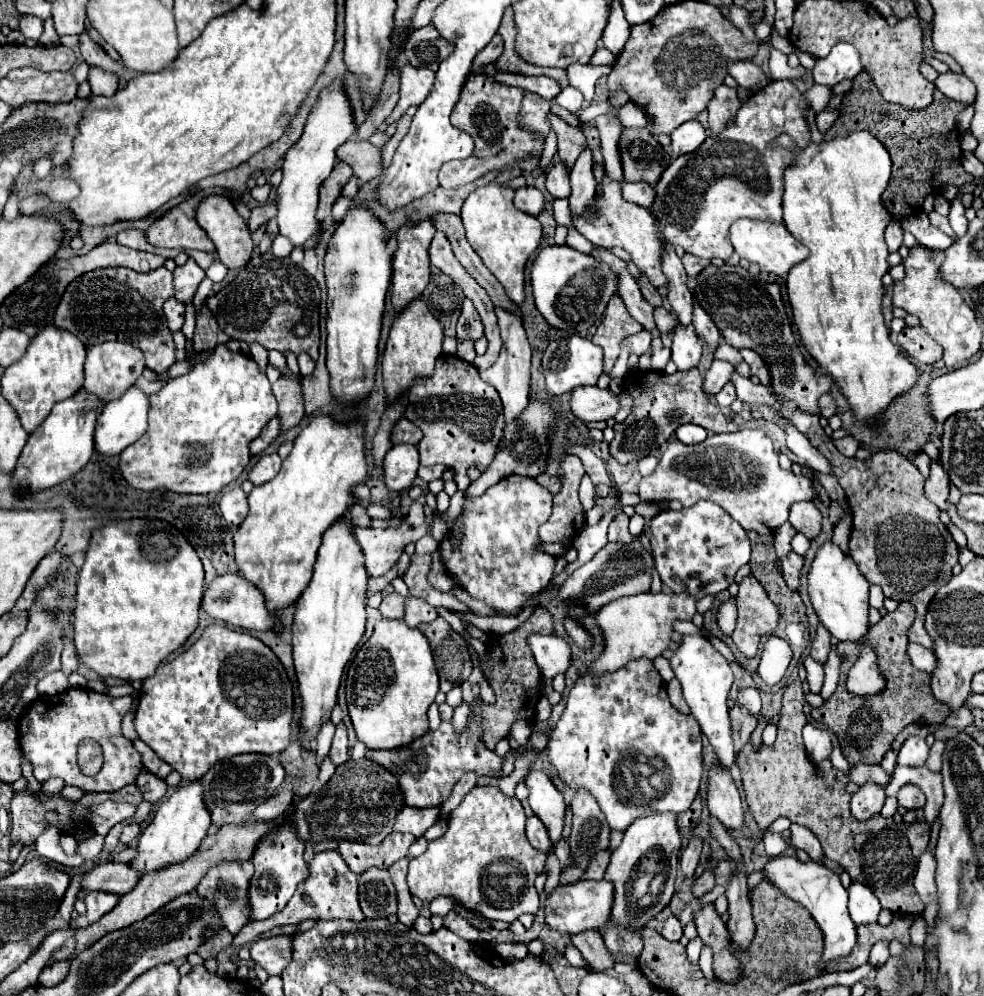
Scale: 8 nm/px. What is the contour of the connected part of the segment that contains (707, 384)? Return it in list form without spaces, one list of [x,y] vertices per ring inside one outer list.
[[[713,360],[711,368],[705,374],[705,382],[703,382],[703,390],[707,394],[717,394],[731,378],[731,374],[735,372],[735,366],[727,360]]]

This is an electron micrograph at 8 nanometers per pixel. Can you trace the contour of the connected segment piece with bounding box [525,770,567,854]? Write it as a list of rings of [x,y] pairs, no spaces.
[[[531,770],[525,778],[525,784],[531,790],[529,792],[529,806],[533,808],[533,814],[539,816],[547,828],[547,834],[551,838],[549,854],[553,854],[555,844],[561,840],[567,804],[563,800],[563,794],[553,786],[553,782],[549,780],[549,776],[545,772]]]

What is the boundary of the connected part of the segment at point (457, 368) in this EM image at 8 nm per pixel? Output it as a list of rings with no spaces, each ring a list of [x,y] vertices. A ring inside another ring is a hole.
[[[447,354],[437,358],[435,372],[429,380],[421,380],[411,388],[403,416],[417,424],[425,434],[417,446],[420,465],[445,464],[455,472],[455,482],[461,490],[471,484],[467,478],[471,466],[491,464],[505,428],[503,404],[495,388],[479,378],[473,364]]]

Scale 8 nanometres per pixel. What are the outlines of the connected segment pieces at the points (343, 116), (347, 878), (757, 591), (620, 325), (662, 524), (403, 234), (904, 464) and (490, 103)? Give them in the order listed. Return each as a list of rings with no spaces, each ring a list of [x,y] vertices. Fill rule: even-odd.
[[[331,84],[331,88],[327,88],[327,92],[319,96],[319,104],[311,108],[311,116],[307,118],[303,136],[299,138],[297,144],[289,148],[283,164],[283,182],[277,190],[279,234],[287,236],[295,246],[301,246],[319,230],[319,222],[315,220],[319,186],[335,166],[337,160],[335,150],[341,144],[345,144],[355,134],[355,130],[357,128],[355,128],[353,108],[351,102],[347,100],[347,92],[343,92],[339,84]]]
[[[327,850],[327,852],[317,852],[315,858],[309,862],[309,870],[311,870],[311,876],[299,884],[297,892],[293,894],[293,898],[289,900],[289,904],[275,916],[263,920],[263,922],[251,922],[247,924],[235,938],[233,938],[232,944],[224,951],[216,956],[218,961],[217,974],[219,976],[225,976],[235,978],[238,970],[238,966],[232,963],[231,956],[235,953],[235,950],[249,944],[251,940],[255,940],[259,934],[267,932],[267,930],[273,930],[275,926],[285,926],[285,924],[299,924],[303,920],[309,920],[309,918],[347,918],[347,920],[355,920],[355,922],[361,922],[365,920],[361,908],[359,908],[359,900],[357,900],[357,876],[347,868],[347,864],[343,862],[341,854],[337,850]]]
[[[751,574],[745,576],[739,584],[737,608],[739,618],[731,638],[747,658],[753,658],[761,636],[773,632],[779,624],[779,612],[763,592],[763,586]]]
[[[613,296],[607,304],[605,318],[601,320],[593,342],[603,346],[604,372],[610,372],[619,354],[620,342],[625,334],[637,334],[643,326],[637,320],[631,320],[631,314],[627,312],[623,300],[619,296]]]
[[[707,500],[679,512],[663,510],[645,532],[651,540],[655,566],[663,584],[675,594],[689,594],[697,600],[729,588],[735,572],[745,566],[751,556],[747,532],[721,506]]]
[[[429,220],[419,221],[412,226],[400,228],[397,232],[397,252],[393,260],[393,278],[391,278],[391,302],[395,310],[403,310],[409,300],[415,300],[423,294],[423,290],[429,284],[429,244],[435,234],[436,228]]]
[[[781,404],[779,414],[793,422],[809,442],[827,458],[831,472],[841,484],[847,504],[853,516],[851,528],[851,558],[857,562],[859,570],[871,584],[879,584],[885,596],[893,600],[913,602],[917,608],[917,618],[909,630],[909,642],[923,644],[933,648],[931,636],[925,630],[927,606],[933,600],[935,592],[951,580],[951,568],[957,564],[957,544],[951,538],[945,524],[939,520],[941,510],[923,494],[925,478],[921,472],[903,456],[895,452],[877,452],[867,460],[843,456],[825,434],[819,424],[819,416],[809,412],[799,412],[793,404]],[[897,516],[915,516],[915,518],[897,518]],[[873,524],[879,534],[885,538],[873,540]]]
[[[473,74],[469,82],[463,86],[459,102],[455,104],[451,112],[451,124],[459,130],[465,130],[475,140],[475,152],[467,160],[453,160],[443,164],[439,170],[439,184],[443,188],[457,188],[469,182],[475,182],[477,178],[499,172],[515,162],[527,160],[527,158],[541,158],[543,152],[543,136],[539,132],[525,130],[519,124],[519,88],[499,84],[497,80],[491,80],[487,74]]]

